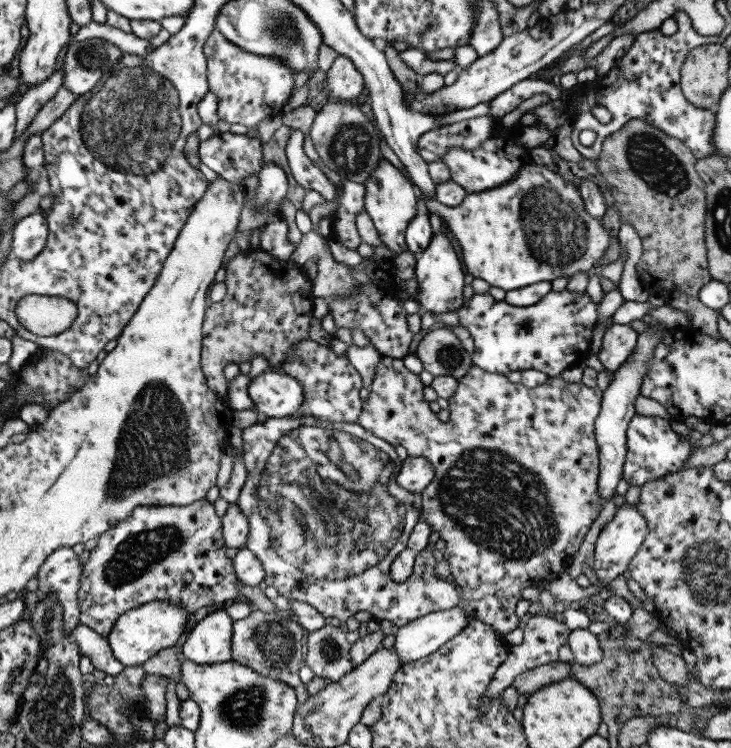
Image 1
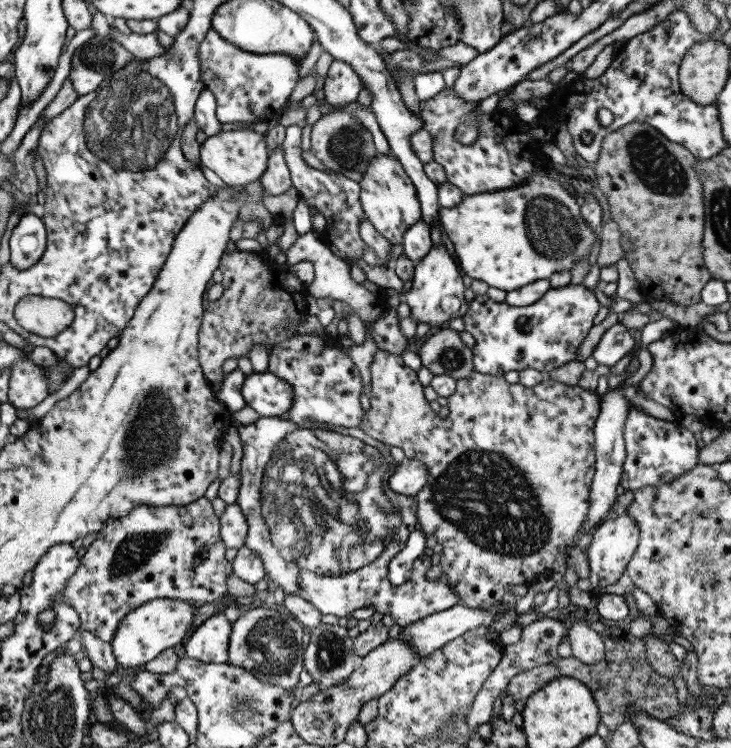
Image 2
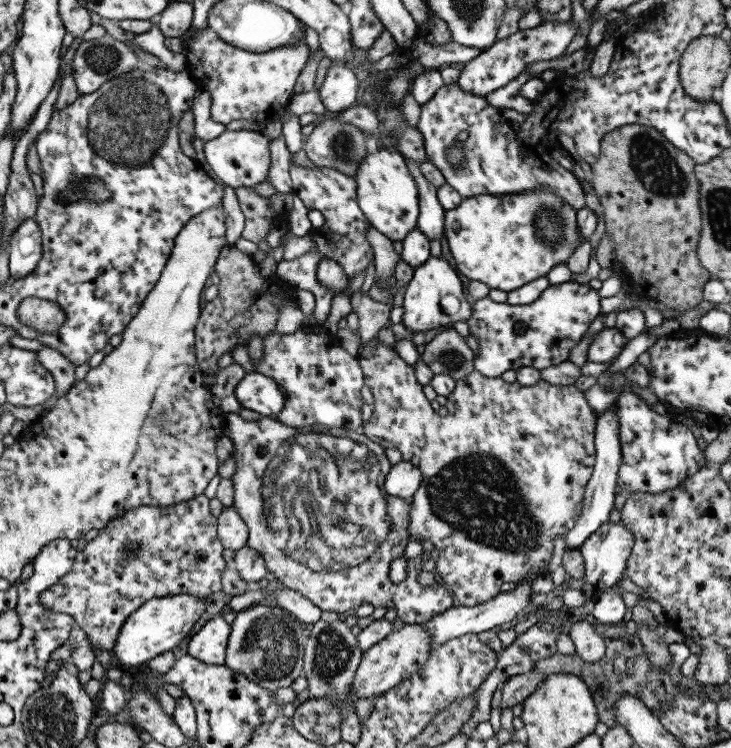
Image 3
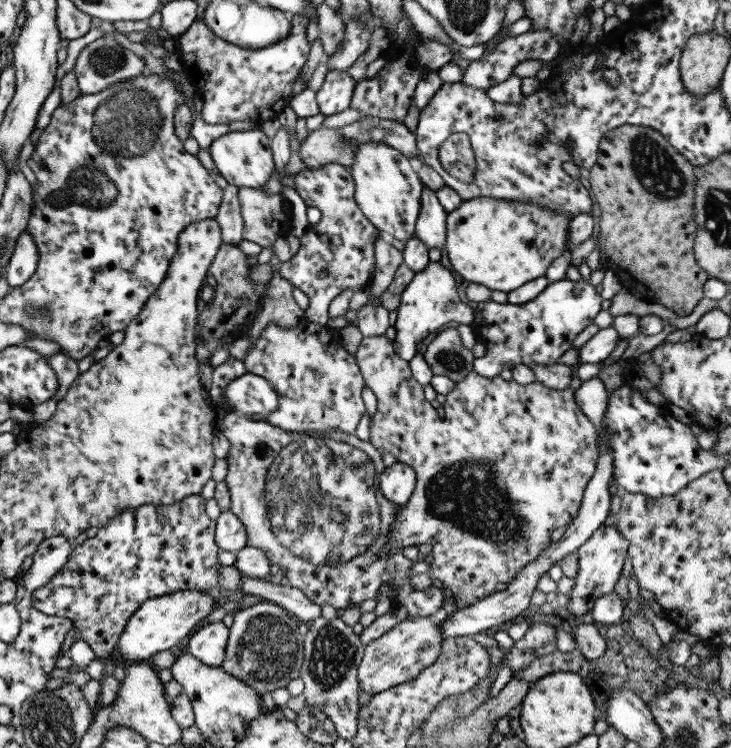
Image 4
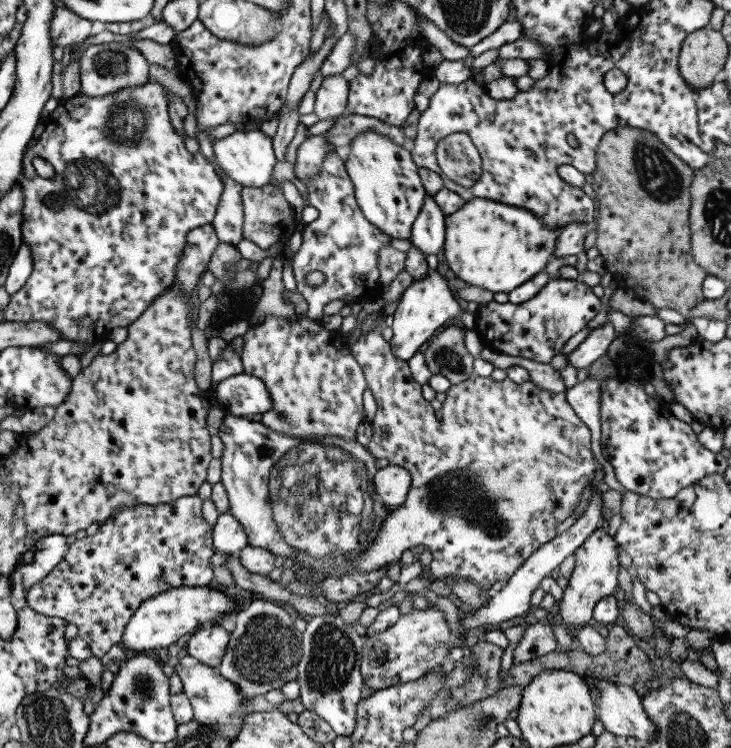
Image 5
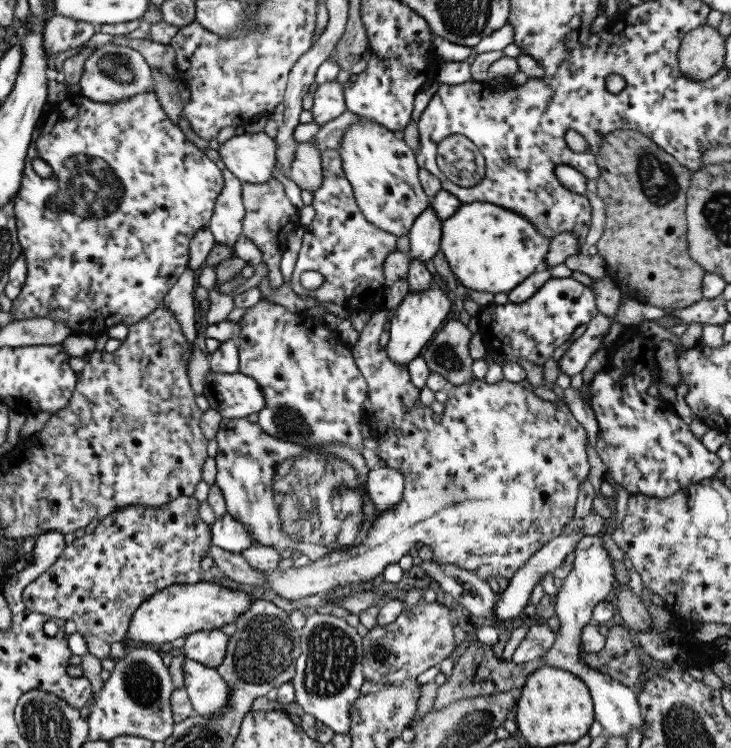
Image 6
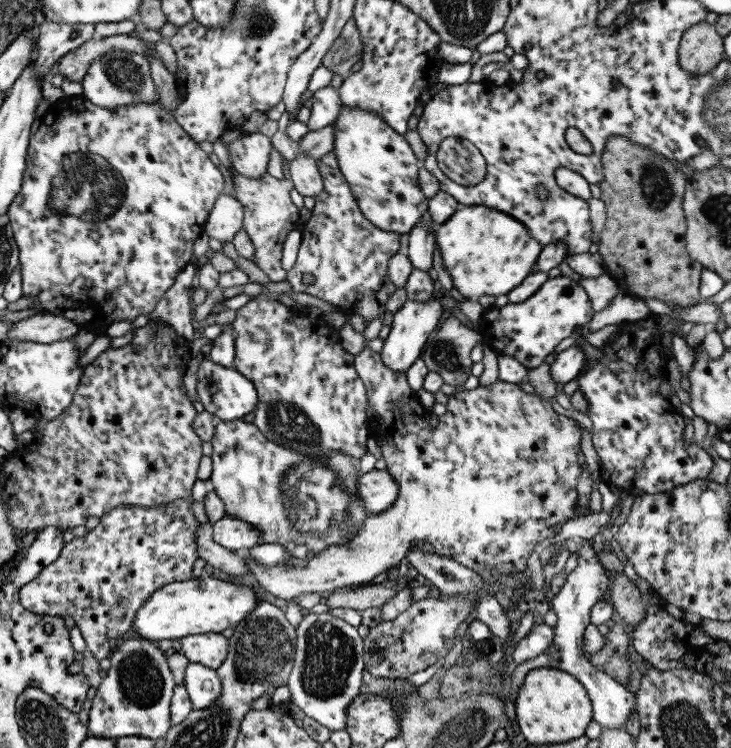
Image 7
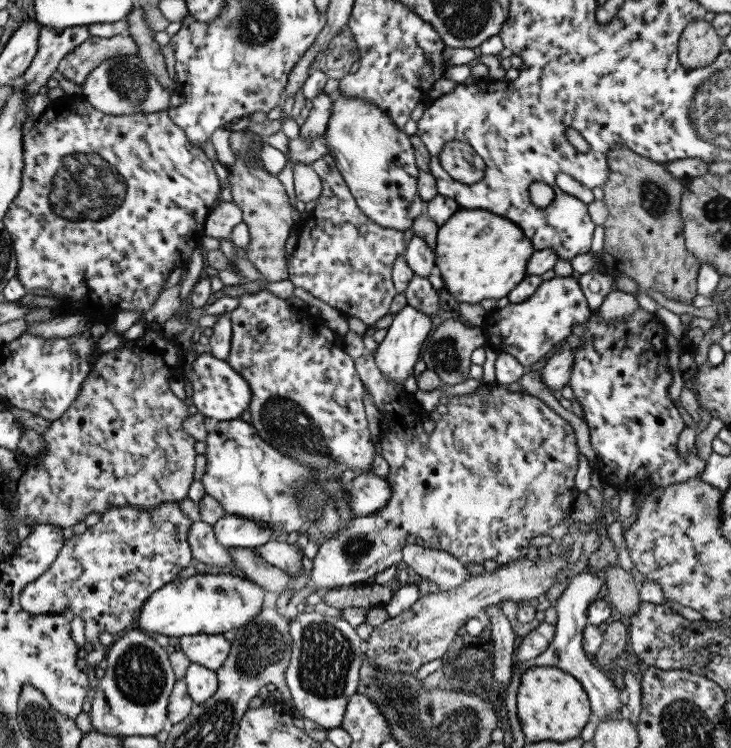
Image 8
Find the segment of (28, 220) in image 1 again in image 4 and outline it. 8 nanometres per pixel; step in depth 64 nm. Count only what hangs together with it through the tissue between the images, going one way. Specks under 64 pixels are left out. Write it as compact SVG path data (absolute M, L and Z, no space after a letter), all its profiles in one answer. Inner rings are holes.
M24 229L18 235L13 252L5 274L10 287L24 284L37 268L38 247L32 233L28 233L28 229Z

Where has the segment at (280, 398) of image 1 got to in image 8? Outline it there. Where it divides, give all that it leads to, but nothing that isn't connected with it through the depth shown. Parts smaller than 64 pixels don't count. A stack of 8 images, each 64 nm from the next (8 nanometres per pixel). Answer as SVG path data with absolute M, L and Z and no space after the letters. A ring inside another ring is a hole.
M205 346L201 348L194 360L190 375L193 388L193 406L197 408L197 412L202 412L204 416L212 419L214 423L240 419L242 414L250 408L252 389L250 389L246 379L238 374L228 362L214 358L210 350Z

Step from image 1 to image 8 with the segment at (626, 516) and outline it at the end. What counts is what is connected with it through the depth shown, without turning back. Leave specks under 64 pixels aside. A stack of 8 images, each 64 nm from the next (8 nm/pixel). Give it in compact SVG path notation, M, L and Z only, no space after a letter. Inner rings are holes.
M586 568L586 572L574 576L568 584L568 588L562 592L562 595L553 603L557 610L557 623L554 639L548 649L540 654L537 658L520 663L514 669L512 679L508 683L508 689L504 694L507 700L516 699L518 688L520 686L520 676L522 672L526 672L530 666L552 666L560 668L564 672L570 673L578 682L582 684L587 692L591 712L598 716L598 720L606 720L610 716L616 716L618 712L624 712L626 704L625 692L622 688L617 688L612 680L608 677L608 673L603 671L597 665L593 658L583 650L583 632L588 622L588 608L594 600L604 596L605 580L598 576L592 568Z

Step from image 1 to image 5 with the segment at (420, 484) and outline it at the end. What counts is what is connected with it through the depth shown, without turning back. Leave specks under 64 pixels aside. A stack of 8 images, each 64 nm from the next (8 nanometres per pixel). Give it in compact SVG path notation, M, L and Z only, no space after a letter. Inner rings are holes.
M389 464L376 470L371 483L376 496L392 511L406 502L406 496L412 486L412 475L404 467Z

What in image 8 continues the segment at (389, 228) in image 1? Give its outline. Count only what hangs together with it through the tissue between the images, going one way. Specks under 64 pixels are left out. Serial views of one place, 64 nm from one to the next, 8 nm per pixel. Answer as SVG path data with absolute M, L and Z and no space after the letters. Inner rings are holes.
M340 93L332 98L333 112L323 134L358 208L382 228L408 230L417 216L427 212L427 202L418 195L420 172L410 136L372 104Z

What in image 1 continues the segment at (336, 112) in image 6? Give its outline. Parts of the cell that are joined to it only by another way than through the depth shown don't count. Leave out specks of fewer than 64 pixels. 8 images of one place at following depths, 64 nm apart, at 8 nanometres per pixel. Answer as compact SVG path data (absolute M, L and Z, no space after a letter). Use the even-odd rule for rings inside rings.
M338 56L327 72L327 88L339 101L351 101L365 90L364 78L350 58Z

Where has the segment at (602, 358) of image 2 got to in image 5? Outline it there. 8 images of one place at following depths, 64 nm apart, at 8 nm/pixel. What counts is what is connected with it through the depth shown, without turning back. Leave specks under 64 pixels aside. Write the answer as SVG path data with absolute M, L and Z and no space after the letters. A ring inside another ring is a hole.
M610 322L592 328L584 341L568 354L568 364L572 364L577 370L589 367L610 348L614 340L614 332L615 328Z

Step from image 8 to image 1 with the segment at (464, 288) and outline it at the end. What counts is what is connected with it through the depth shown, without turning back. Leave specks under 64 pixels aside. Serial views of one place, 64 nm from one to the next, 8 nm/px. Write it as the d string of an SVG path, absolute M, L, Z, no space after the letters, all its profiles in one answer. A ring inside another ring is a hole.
M383 136L378 139L382 156L412 184L422 209L436 213L446 221L460 244L464 266L474 278L482 278L490 286L502 290L513 291L536 282L552 282L560 276L570 279L578 272L604 267L600 266L600 260L606 256L604 252L612 242L610 233L604 229L601 219L586 211L578 186L560 174L530 162L521 165L512 181L477 193L471 192L458 206L446 206L435 197L424 195Z

